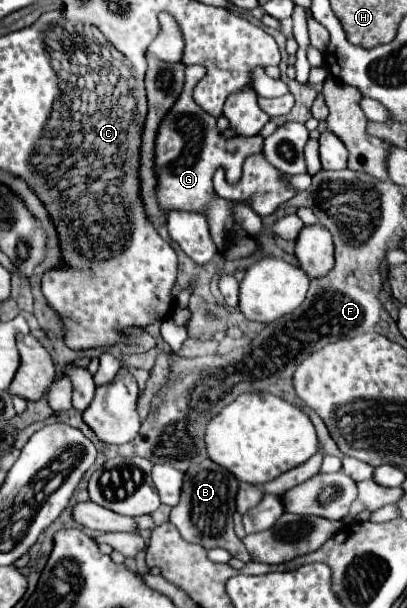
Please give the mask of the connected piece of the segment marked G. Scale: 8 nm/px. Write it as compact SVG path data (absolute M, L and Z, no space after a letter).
M188 66L184 88L174 102L174 106L162 118L158 132L156 132L156 146L154 146L154 172L156 172L156 200L160 210L184 210L184 212L200 212L208 218L210 234L214 244L224 250L230 238L230 230L234 224L234 206L238 202L220 198L214 192L212 176L218 166L224 170L231 170L234 178L241 177L244 161L252 154L262 150L262 136L252 138L222 138L216 130L216 118L200 110L192 100L192 88L196 82L206 74L206 66Z

